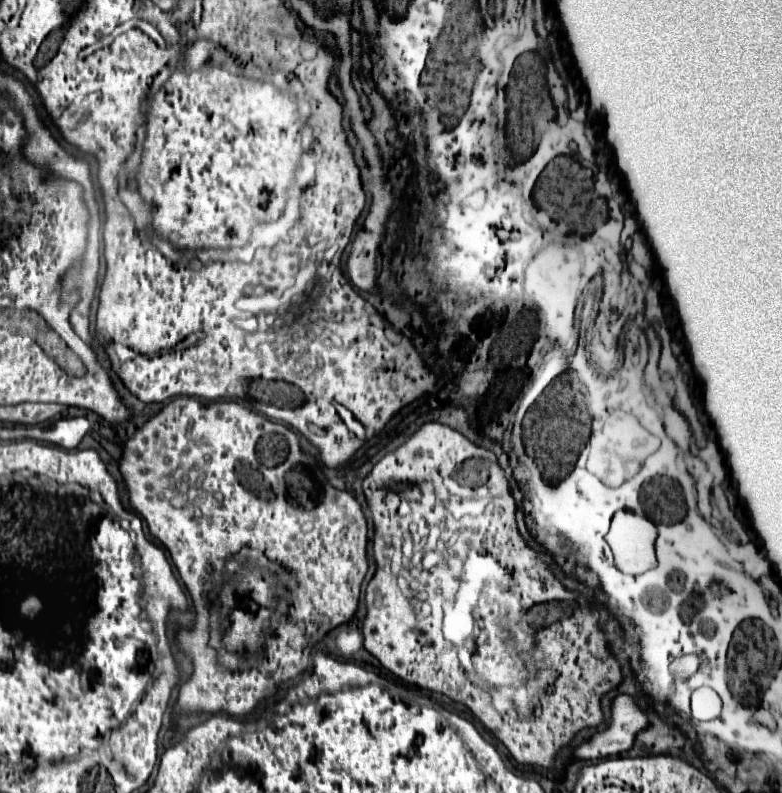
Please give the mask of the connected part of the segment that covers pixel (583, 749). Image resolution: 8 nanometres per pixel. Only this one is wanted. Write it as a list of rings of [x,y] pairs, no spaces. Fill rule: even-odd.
[[[617,696],[611,702],[611,720],[605,730],[595,732],[589,740],[581,742],[575,750],[575,758],[599,760],[615,756],[631,748],[633,738],[639,730],[647,726],[647,716],[639,710],[637,702],[631,696]]]

